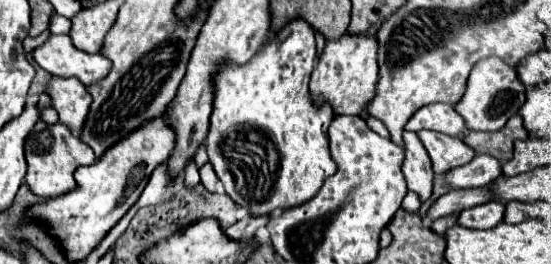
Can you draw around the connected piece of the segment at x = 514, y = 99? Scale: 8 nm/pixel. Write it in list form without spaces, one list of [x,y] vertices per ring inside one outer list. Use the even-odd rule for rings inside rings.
[[[485,58],[485,62],[477,62],[477,66],[473,66],[467,80],[467,90],[455,110],[465,118],[469,130],[501,130],[505,122],[519,112],[523,102],[525,86],[521,86],[515,68],[505,66],[499,58]]]

